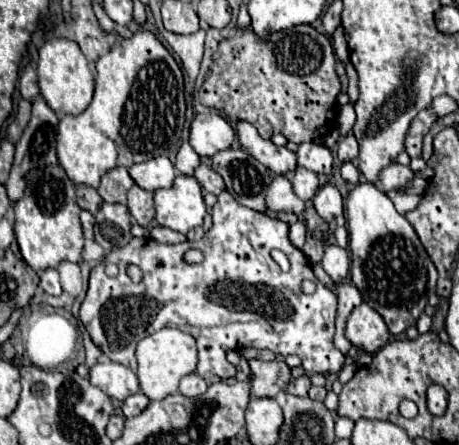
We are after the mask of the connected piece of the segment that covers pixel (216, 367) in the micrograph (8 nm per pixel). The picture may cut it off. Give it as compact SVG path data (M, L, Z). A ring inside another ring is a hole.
M227 190L217 196L211 216L213 226L199 242L159 244L151 238L133 238L127 246L115 248L107 256L107 262L119 266L115 278L105 274L105 262L93 268L79 318L95 346L113 362L135 370L135 346L147 334L155 334L165 326L177 326L197 340L197 374L205 380L211 376L223 380L233 378L236 367L227 360L226 354L243 348L265 348L283 356L297 354L307 374L329 372L329 360L335 360L335 348L331 346L337 316L335 294L315 278L305 254L289 242L289 226L241 206ZM191 248L203 252L205 260L201 264L183 260L183 254ZM269 248L279 248L287 254L291 262L289 272L281 272ZM127 264L141 268L143 280L139 284L125 274ZM305 278L317 284L315 294L303 294L301 282ZM317 344L329 346L319 348L317 356Z

